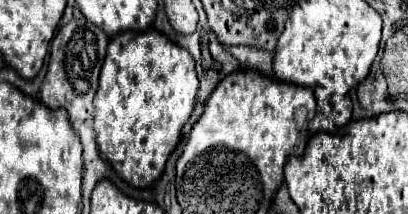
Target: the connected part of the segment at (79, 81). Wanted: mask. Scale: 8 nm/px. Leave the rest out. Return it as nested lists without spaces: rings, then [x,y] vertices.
[[[83,17],[63,25],[51,41],[47,75],[41,87],[41,101],[51,109],[67,109],[71,123],[87,121],[93,115],[91,101],[97,91],[97,79],[107,53],[107,45],[109,35],[105,35],[101,29],[97,29],[97,25],[85,21]]]

